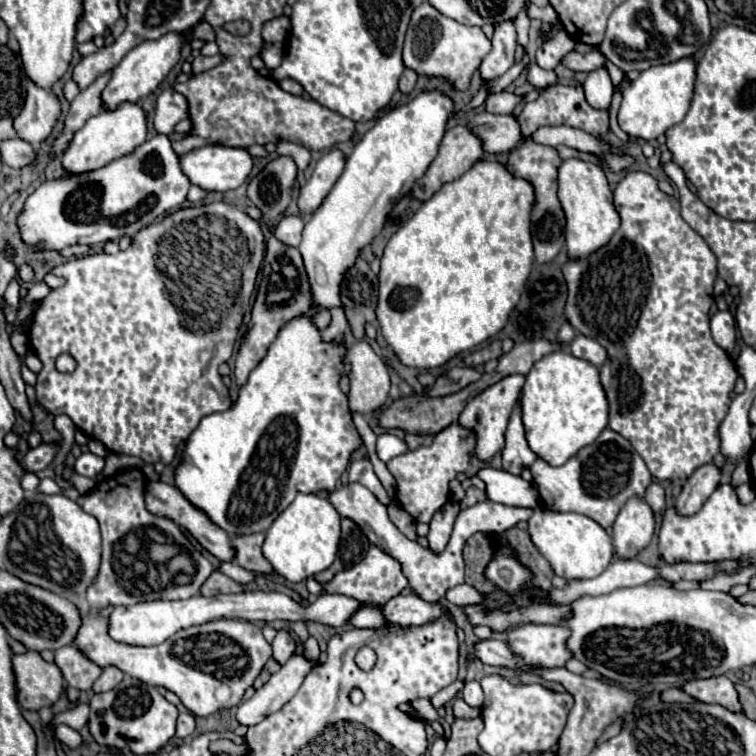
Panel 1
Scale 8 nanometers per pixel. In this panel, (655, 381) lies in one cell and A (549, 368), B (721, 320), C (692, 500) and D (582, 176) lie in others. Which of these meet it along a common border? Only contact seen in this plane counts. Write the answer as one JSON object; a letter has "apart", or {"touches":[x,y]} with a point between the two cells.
{"A":{"touches":[605,395]},"B":{"touches":[713,339]},"C":{"touches":[695,470]},"D":{"touches":[613,234]}}

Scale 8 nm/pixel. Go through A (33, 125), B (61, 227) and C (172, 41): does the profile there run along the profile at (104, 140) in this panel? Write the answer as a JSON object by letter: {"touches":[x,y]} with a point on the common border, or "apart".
{"A":"apart","B":{"touches":[106,163]},"C":{"touches":[123,101]}}

